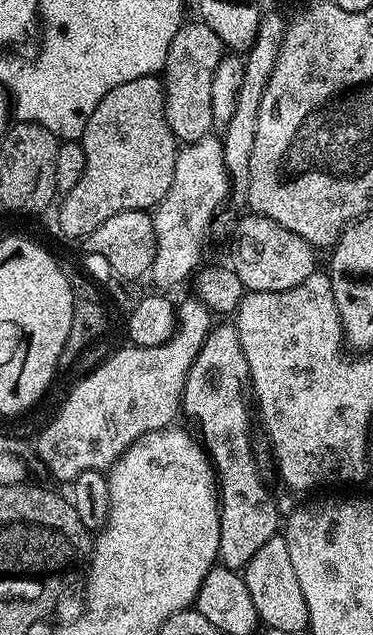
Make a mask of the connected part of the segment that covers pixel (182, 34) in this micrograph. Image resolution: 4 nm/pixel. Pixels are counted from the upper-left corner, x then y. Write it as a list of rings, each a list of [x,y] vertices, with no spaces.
[[[184,22],[177,30],[161,71],[163,105],[167,121],[176,141],[184,145],[212,135],[211,123],[215,120],[215,108],[211,105],[211,95],[215,92],[215,71],[225,55],[221,38],[217,38],[217,34],[209,30],[209,26],[201,22],[194,23]]]

